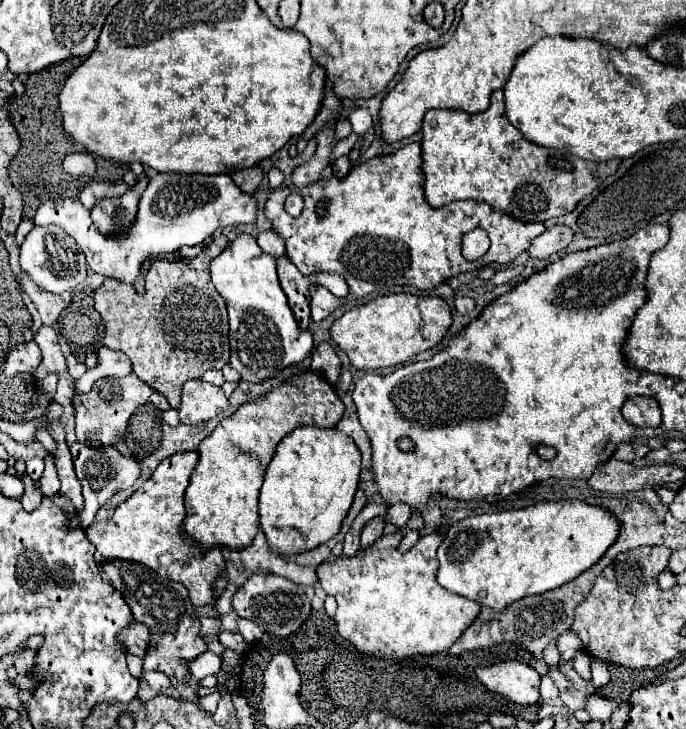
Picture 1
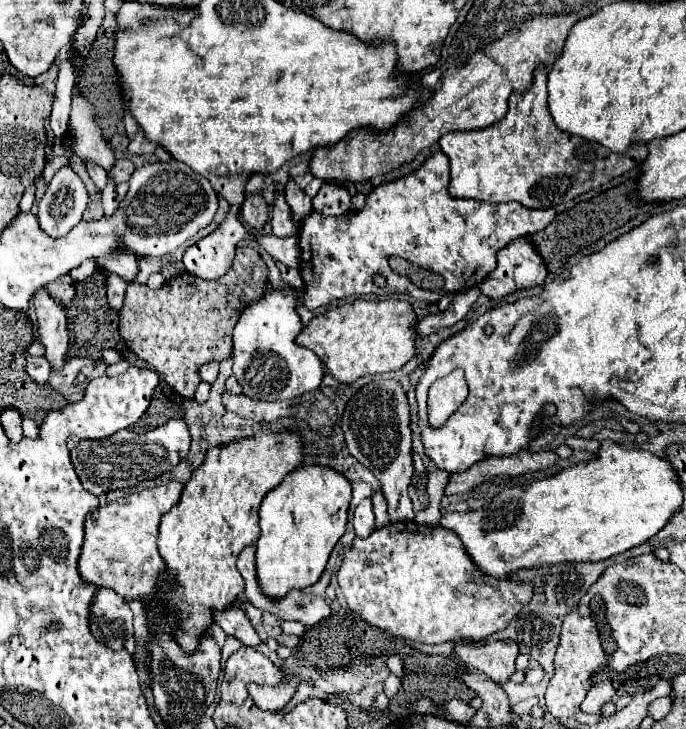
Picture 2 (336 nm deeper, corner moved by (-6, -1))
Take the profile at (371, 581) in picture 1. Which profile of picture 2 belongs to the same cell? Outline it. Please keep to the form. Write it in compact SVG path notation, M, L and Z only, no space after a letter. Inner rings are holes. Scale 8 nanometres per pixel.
M412 520L408 522L390 522L382 528L376 528L368 538L354 538L352 548L344 554L342 566L338 570L338 586L342 590L342 594L346 596L348 608L354 612L360 612L360 616L372 624L378 626L398 638L408 638L414 642L424 642L424 644L440 644L440 642L454 642L454 640L484 640L486 636L500 632L508 626L508 622L528 604L528 600L532 600L532 582L516 582L512 578L492 578L492 576L484 576L484 572L480 572L480 568L476 568L476 564L472 564L472 558L468 556L464 544L460 542L460 538L456 536L456 532L446 530L442 526L424 526L424 524L416 524Z

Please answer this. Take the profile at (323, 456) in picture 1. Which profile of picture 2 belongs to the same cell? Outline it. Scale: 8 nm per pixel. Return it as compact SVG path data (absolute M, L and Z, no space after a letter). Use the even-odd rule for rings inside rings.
M308 466L298 468L286 480L270 490L260 506L260 538L256 542L256 578L260 584L260 590L272 600L282 600L290 590L302 590L318 582L322 576L326 562L330 558L332 548L340 540L340 536L346 532L346 516L348 516L348 504L352 498L352 486L350 482L338 474L332 468L324 466Z

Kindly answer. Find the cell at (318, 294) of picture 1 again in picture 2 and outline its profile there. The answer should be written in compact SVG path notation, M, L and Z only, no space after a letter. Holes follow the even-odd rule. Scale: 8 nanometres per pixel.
M434 152L416 172L412 172L410 176L406 178L400 178L400 180L394 180L394 182L386 182L378 188L374 188L368 196L366 196L366 204L360 212L356 214L344 214L344 216L332 216L332 218L324 218L320 216L318 212L310 214L304 222L302 222L302 228L300 228L300 248L302 248L302 260L300 260L300 274L302 274L302 280L304 280L304 288L306 288L306 294L302 298L304 306L308 310L316 310L320 306L328 306L336 300L342 300L342 298L348 298L348 296L362 296L362 294L408 294L416 300L424 300L424 302L438 302L444 294L456 294L456 292L462 292L462 290L468 290L468 288L474 288L476 284L480 284L494 268L496 268L496 252L502 250L508 242L512 242L514 238L520 238L520 236L526 236L526 234L536 234L540 230L544 230L552 220L554 220L554 208L548 208L548 210L528 210L524 208L522 204L518 202L504 202L504 204L488 204L488 202L480 202L480 200L460 200L460 198L452 198L450 192L448 192L448 156L444 152ZM390 258L402 258L406 262L410 262L412 266L418 266L422 270L392 270L390 268ZM374 274L384 274L388 284L386 288L378 288L374 286L372 282L372 276Z

